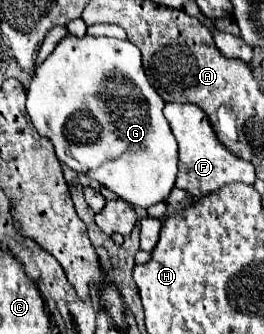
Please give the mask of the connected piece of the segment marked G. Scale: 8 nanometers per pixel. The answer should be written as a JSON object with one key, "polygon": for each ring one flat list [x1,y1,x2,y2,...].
{"polygon":[[65,37,35,69,27,89,27,113,39,135,53,141,57,159,107,187,129,205,143,209,165,201,175,187,177,141,163,117,163,105,165,101,143,71,141,51,129,41,109,37]]}

